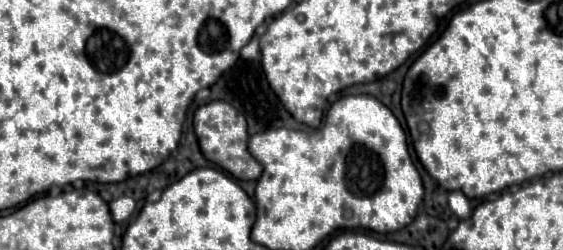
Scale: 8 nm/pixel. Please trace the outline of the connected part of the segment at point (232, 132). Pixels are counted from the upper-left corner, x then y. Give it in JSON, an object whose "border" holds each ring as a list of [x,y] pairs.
{"border":[[[217,100],[217,102],[209,102],[209,104],[201,106],[195,112],[193,126],[195,126],[195,134],[199,138],[201,152],[209,162],[219,164],[223,170],[227,170],[237,180],[257,180],[261,176],[263,166],[247,150],[249,134],[247,134],[245,116],[239,114],[231,104]]]}

